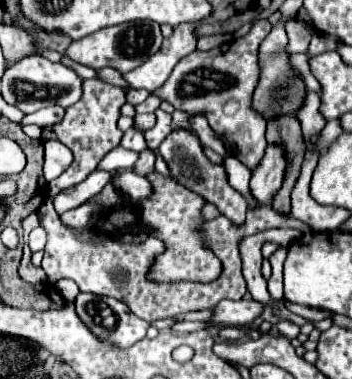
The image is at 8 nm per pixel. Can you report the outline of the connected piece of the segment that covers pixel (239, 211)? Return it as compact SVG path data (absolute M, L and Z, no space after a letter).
M176 128L158 148L160 156L166 160L172 176L176 178L178 184L186 186L188 190L200 194L206 202L214 204L222 216L230 218L230 222L234 222L236 226L242 226L244 220L246 220L246 200L242 198L240 192L236 192L230 184L228 184L228 178L226 178L226 170L222 164L212 164L208 160L208 156L204 154L204 148L198 140L198 136L188 130L188 128Z

